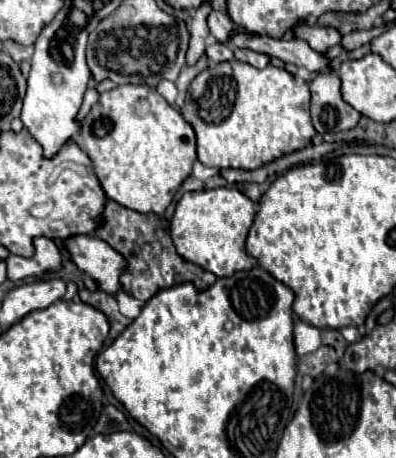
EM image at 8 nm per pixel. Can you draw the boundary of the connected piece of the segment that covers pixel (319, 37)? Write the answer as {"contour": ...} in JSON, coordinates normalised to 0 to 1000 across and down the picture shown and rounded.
{"contour":[[[775,52],[745,57],[745,79],[770,87],[801,114],[826,114],[836,100],[861,92],[861,74],[846,61],[811,61],[811,57],[775,57]]]}

